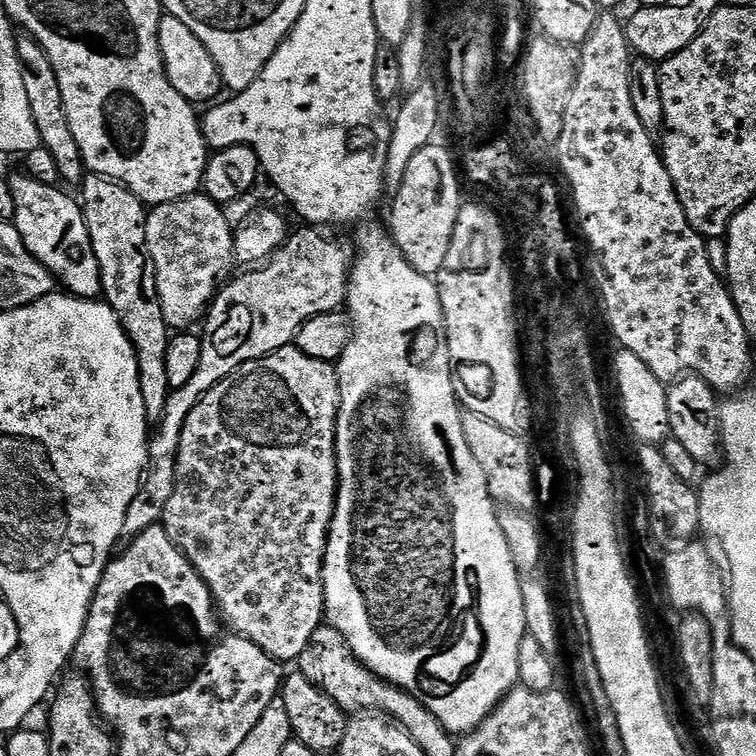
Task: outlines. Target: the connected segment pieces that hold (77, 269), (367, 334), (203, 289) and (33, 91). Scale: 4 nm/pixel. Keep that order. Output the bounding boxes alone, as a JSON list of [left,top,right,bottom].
[[8,174,104,300],[324,224,528,734],[146,194,234,330],[16,34,86,185]]

